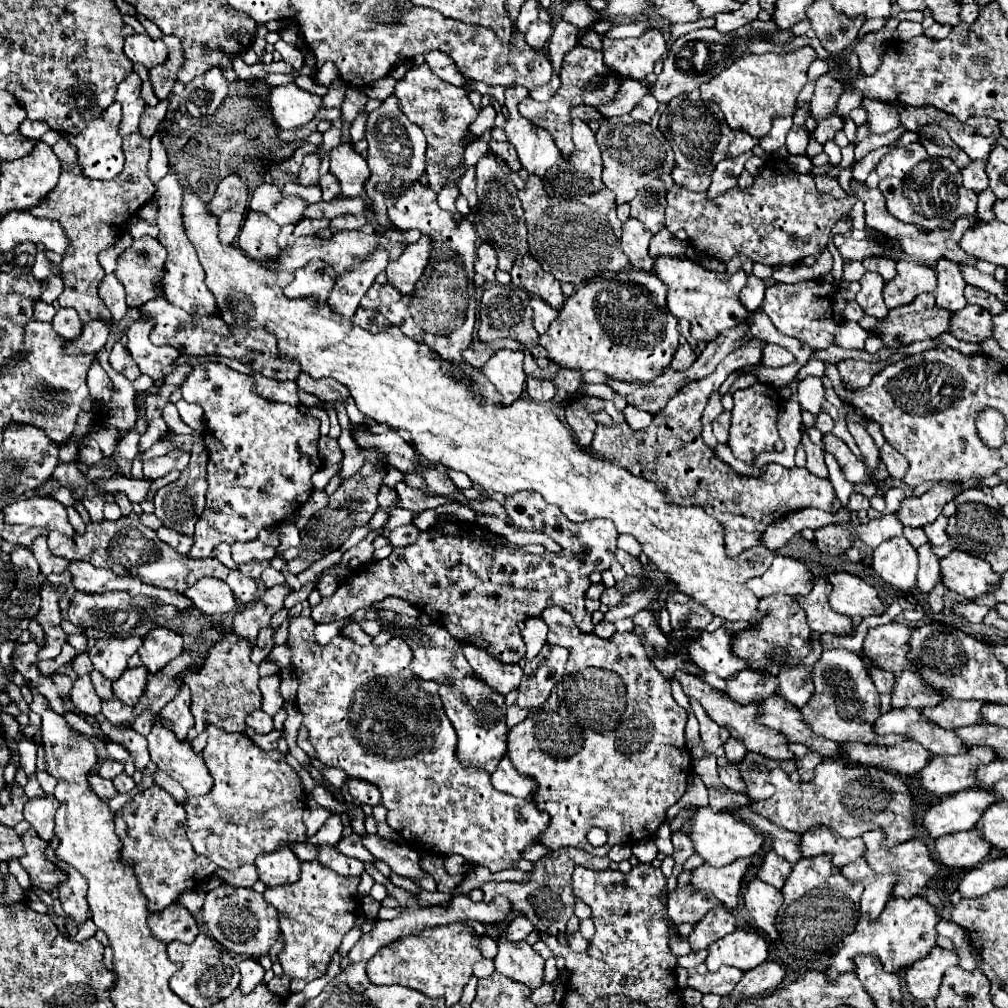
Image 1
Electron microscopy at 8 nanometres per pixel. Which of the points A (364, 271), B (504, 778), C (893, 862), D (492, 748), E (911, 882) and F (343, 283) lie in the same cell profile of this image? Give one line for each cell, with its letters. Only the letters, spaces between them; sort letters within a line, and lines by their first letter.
A F
B
C E
D

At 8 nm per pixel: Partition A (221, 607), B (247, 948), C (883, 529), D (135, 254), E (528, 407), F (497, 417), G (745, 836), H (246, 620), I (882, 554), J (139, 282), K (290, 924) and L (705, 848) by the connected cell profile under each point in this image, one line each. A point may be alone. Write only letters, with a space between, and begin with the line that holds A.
A
B
C
D J
E F
G L
H
I
K

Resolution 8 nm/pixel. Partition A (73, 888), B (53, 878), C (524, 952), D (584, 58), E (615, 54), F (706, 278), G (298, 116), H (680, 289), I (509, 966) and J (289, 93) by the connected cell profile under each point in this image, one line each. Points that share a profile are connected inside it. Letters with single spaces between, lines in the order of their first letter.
A
B
C I
D
E
F H
G J

